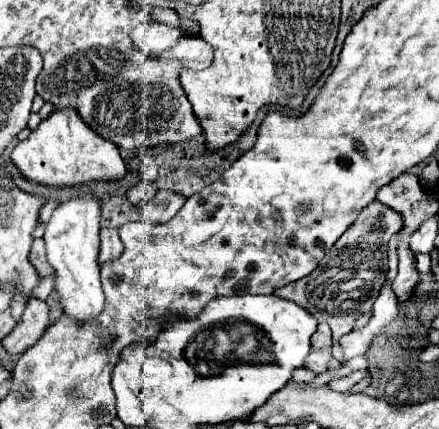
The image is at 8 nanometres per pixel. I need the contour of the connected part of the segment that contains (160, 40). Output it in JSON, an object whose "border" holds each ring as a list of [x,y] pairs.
{"border":[[[151,22],[151,24],[137,26],[131,34],[131,40],[141,52],[157,54],[165,48],[175,46],[181,36],[183,36],[183,32],[179,28],[171,28],[161,22]]]}

